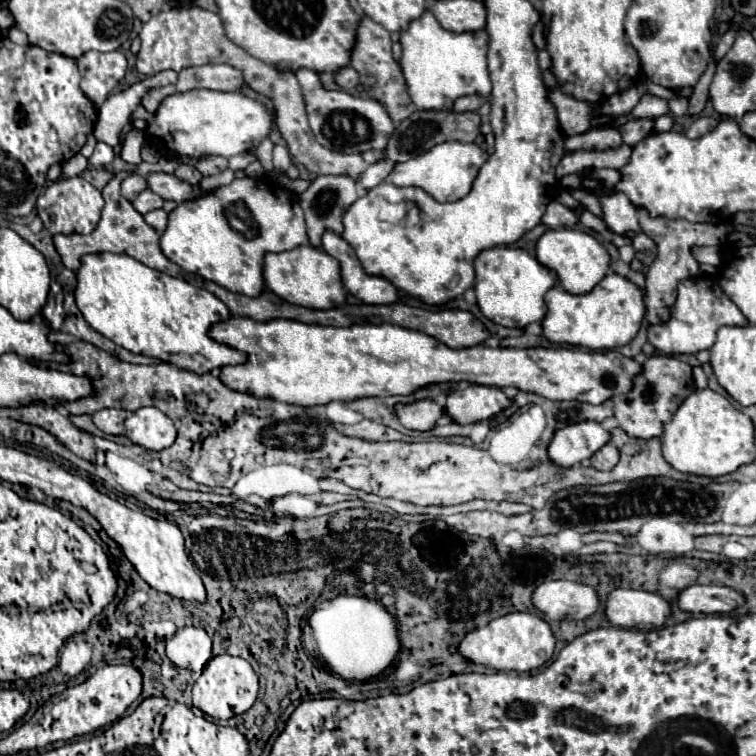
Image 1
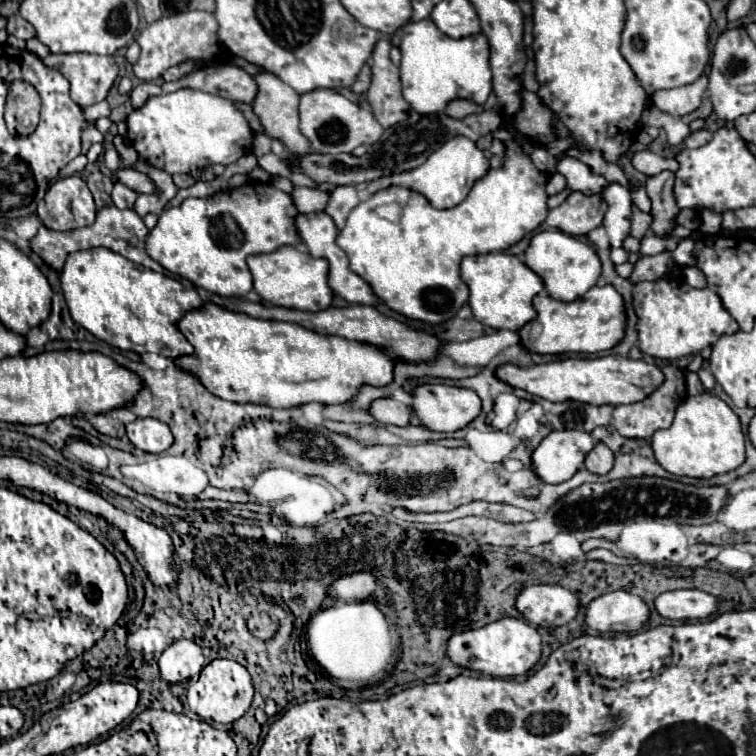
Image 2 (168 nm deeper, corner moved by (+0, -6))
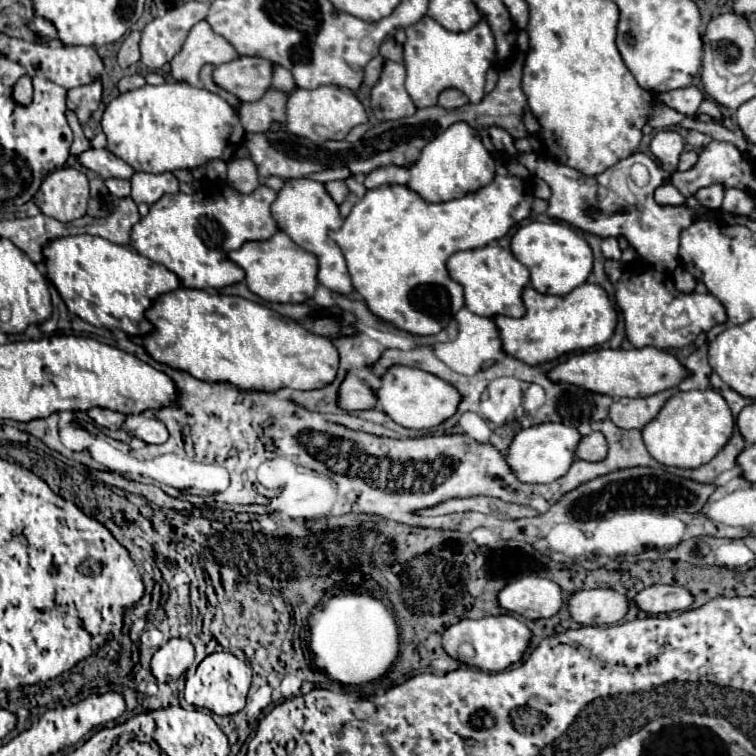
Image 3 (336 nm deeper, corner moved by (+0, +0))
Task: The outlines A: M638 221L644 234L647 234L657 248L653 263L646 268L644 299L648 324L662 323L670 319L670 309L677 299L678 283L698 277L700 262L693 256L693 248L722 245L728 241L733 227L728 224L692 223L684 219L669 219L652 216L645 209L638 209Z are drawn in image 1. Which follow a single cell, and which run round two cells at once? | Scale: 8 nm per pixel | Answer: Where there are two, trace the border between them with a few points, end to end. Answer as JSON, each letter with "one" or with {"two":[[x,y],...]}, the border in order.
{"A":"one"}

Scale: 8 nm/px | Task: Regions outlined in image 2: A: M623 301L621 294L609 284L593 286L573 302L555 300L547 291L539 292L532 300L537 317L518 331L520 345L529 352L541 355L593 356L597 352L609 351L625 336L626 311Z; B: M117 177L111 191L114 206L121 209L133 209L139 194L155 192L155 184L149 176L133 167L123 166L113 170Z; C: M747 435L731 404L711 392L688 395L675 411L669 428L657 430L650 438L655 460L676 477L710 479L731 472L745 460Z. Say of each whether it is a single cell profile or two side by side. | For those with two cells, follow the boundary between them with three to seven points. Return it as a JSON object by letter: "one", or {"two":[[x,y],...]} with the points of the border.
{"A":"one","B":{"two":[[117,181],[135,190],[138,194]]},"C":"one"}

